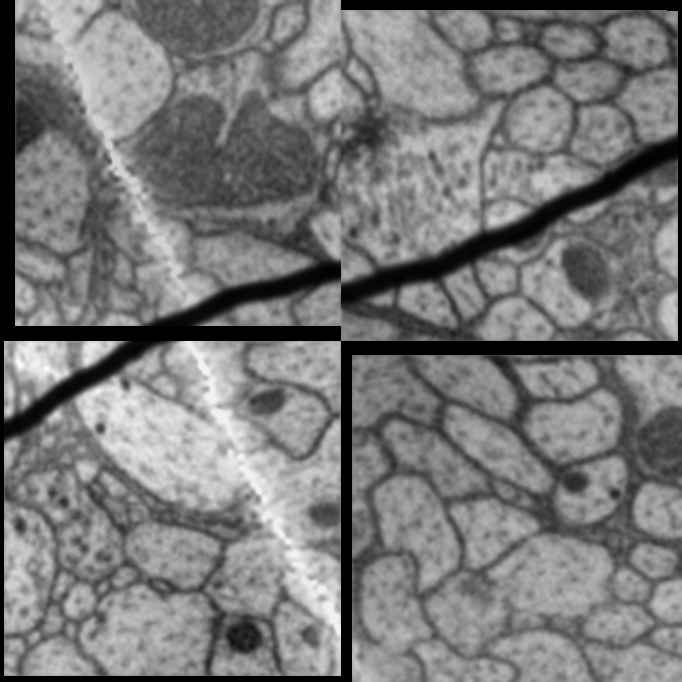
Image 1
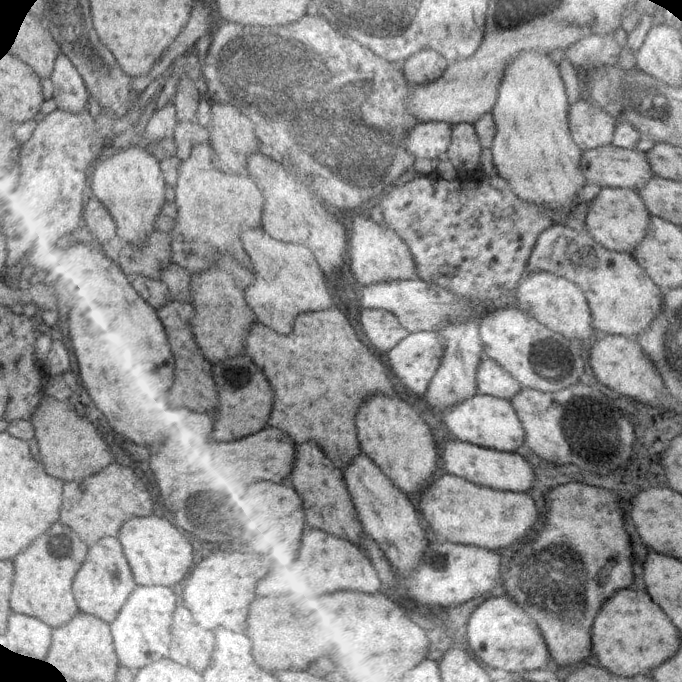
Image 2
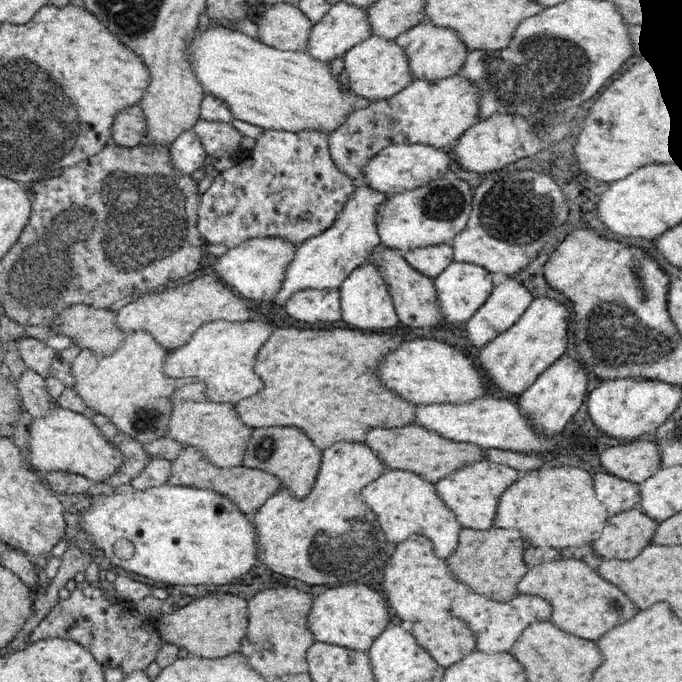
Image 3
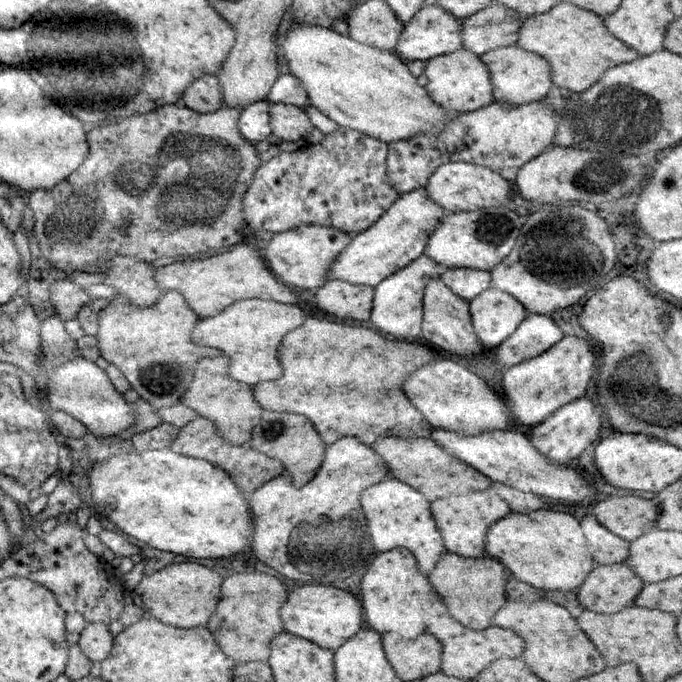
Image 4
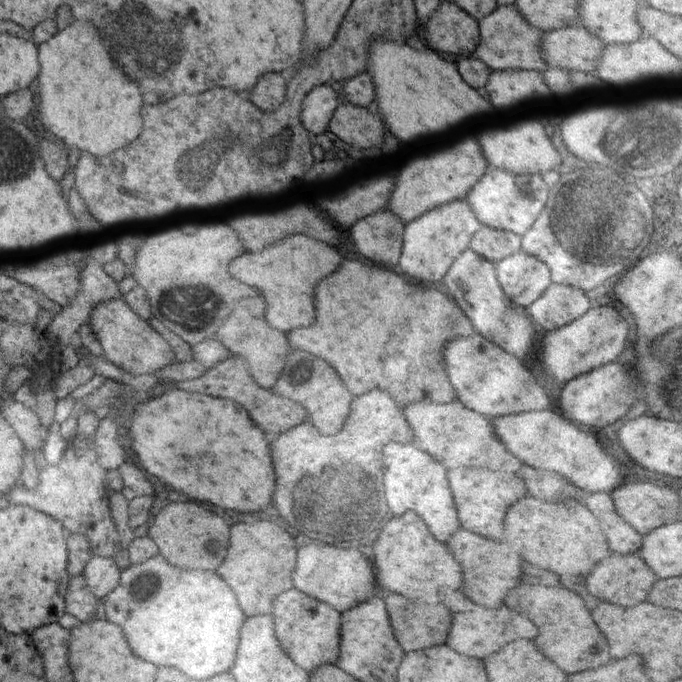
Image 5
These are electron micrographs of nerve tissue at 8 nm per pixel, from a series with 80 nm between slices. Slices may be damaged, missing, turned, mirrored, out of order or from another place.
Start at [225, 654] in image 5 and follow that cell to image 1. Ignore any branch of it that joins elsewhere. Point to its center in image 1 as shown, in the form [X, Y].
[144, 638]

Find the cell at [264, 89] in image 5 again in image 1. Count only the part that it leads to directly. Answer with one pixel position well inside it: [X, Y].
[289, 21]

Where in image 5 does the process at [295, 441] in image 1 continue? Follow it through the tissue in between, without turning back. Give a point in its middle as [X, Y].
[307, 379]

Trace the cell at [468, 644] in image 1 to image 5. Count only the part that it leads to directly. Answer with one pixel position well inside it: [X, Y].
[491, 569]

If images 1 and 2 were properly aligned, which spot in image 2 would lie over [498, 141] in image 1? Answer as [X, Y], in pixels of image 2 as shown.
[567, 222]

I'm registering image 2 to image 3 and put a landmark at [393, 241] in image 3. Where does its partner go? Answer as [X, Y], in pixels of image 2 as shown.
[487, 344]

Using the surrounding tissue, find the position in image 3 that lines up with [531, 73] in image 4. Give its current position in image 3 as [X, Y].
[454, 42]

